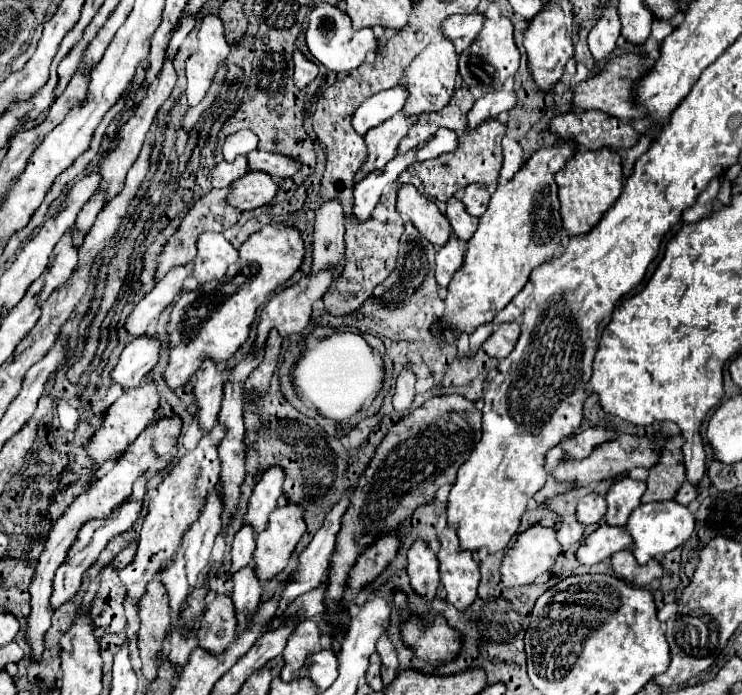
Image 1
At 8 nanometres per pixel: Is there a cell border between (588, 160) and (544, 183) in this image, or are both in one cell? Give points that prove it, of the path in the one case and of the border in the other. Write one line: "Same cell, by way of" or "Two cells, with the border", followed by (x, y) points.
Two cells, with the border (565, 232), (560, 214), (560, 201), (555, 175), (565, 167), (565, 163), (576, 153), (578, 148)

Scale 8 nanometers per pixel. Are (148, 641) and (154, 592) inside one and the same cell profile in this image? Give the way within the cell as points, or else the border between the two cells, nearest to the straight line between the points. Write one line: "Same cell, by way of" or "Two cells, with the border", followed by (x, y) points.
Same cell, by way of (153, 617)

